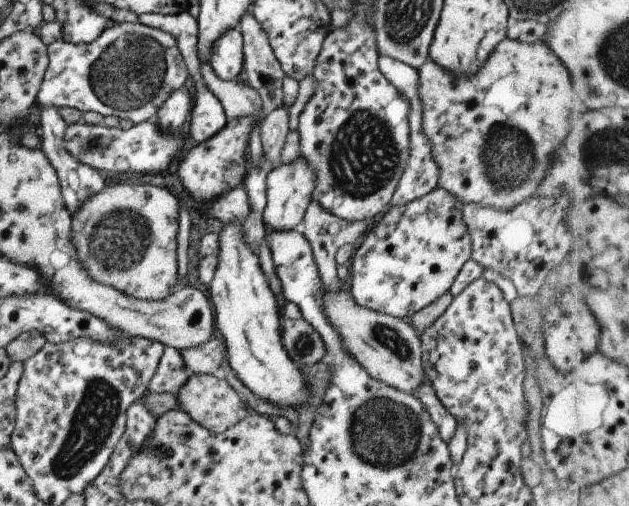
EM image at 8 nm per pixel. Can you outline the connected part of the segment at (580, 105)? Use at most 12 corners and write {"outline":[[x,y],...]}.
{"outline":[[543,40],[419,68],[438,186],[511,210],[587,112]]}

